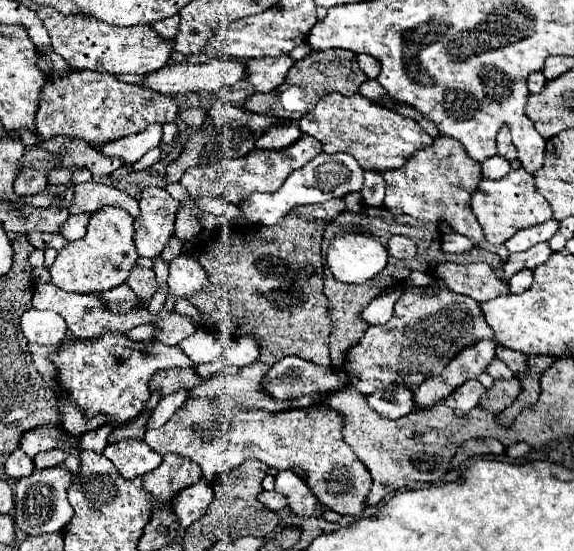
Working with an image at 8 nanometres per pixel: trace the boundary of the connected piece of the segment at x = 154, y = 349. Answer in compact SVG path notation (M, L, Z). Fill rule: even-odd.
M105 332L97 340L79 340L71 344L65 342L63 348L65 350L61 350L55 356L55 366L59 370L59 384L71 392L73 402L87 414L87 418L91 418L93 414L109 414L109 416L115 416L115 422L131 420L141 412L143 404L149 400L149 380L159 368L191 368L193 366L189 356L185 356L185 352L179 346L165 346L161 342L139 344L139 342L129 340L127 336L111 334L111 332Z

